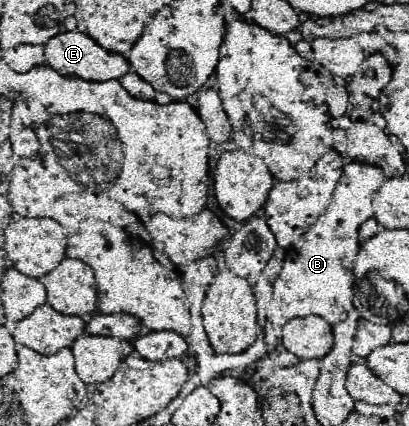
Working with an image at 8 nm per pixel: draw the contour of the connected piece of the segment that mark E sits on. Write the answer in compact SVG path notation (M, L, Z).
M66 31L48 39L44 45L44 59L46 65L50 65L60 75L74 75L84 81L120 81L130 71L130 65L124 55L110 53L98 47L92 37L78 31Z

